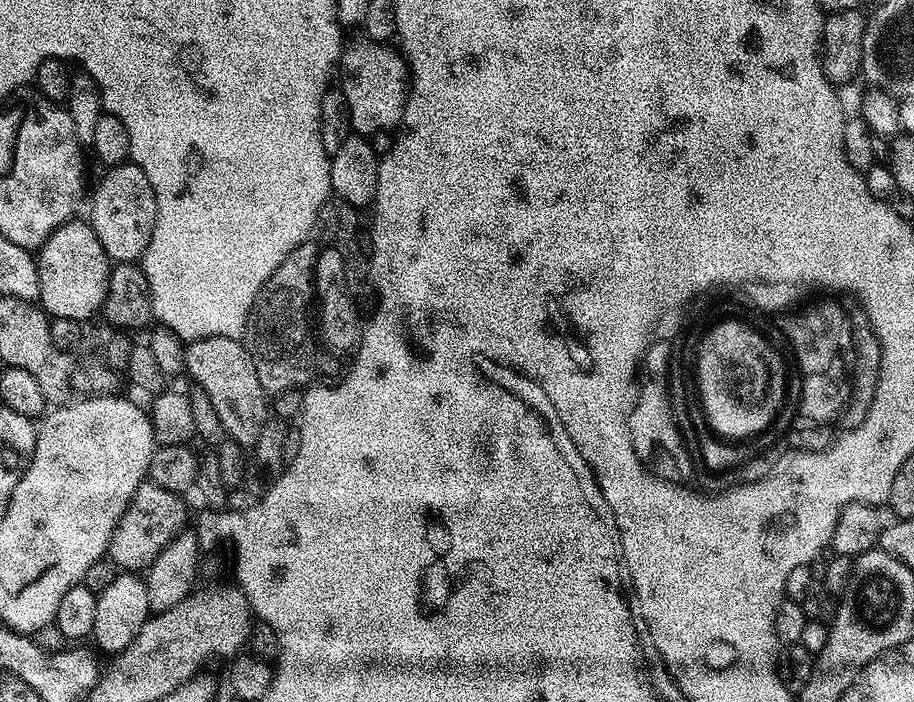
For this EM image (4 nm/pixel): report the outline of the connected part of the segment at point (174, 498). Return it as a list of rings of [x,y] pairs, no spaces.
[[[151,482],[141,484],[134,498],[130,498],[120,521],[116,523],[116,529],[112,531],[107,555],[121,570],[147,570],[154,558],[162,554],[166,545],[179,532],[185,531],[184,512],[186,513],[185,501],[177,493],[162,490],[162,486]]]

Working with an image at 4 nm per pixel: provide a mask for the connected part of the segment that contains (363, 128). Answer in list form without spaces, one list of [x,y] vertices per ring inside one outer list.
[[[359,38],[343,45],[338,57],[338,72],[344,75],[342,87],[344,97],[350,110],[352,132],[365,138],[375,137],[375,132],[388,132],[392,127],[399,125],[404,118],[404,107],[410,93],[410,69],[407,59],[399,51],[396,52],[388,42]]]

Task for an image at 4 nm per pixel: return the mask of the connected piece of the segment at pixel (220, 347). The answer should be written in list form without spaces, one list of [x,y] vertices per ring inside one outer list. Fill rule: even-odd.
[[[211,336],[191,341],[184,349],[184,366],[187,375],[196,379],[196,384],[204,388],[220,424],[225,428],[227,439],[241,446],[255,446],[262,434],[264,425],[270,416],[270,400],[264,391],[262,382],[258,382],[258,370],[254,370],[254,362],[250,358],[247,347],[237,338]]]

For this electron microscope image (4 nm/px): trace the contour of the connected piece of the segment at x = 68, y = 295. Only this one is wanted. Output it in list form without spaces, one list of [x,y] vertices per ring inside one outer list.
[[[73,218],[58,226],[58,230],[54,230],[54,234],[50,234],[48,241],[38,249],[36,269],[40,279],[38,304],[49,317],[86,322],[95,312],[99,313],[103,309],[108,292],[110,261],[102,250],[102,242],[98,242],[91,223],[84,221],[83,224],[80,218]]]

